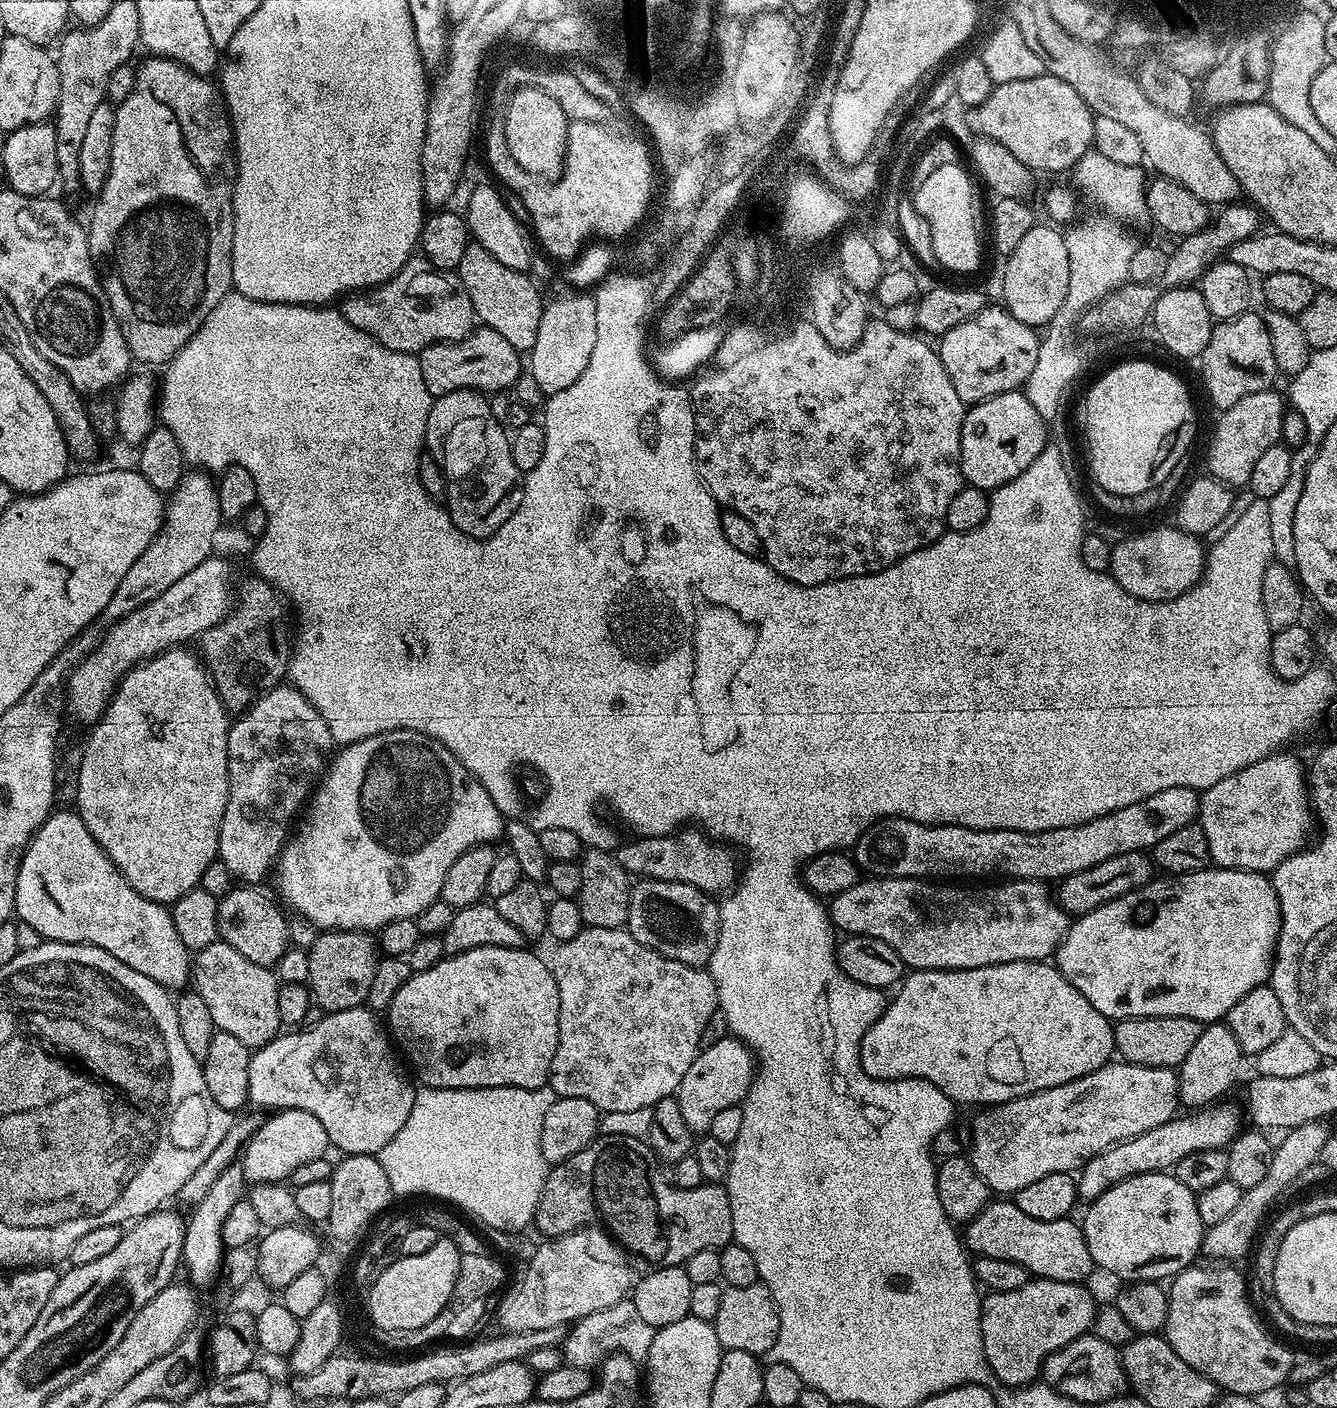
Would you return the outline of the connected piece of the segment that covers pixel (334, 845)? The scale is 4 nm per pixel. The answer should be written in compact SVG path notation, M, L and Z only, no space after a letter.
M399 728L359 740L341 747L335 753L334 759L329 763L320 783L316 785L310 797L310 803L302 816L302 823L289 835L287 844L280 851L280 859L277 860L274 869L274 880L276 876L276 884L280 887L279 899L289 909L292 907L297 917L307 920L317 930L375 933L382 926L386 926L386 922L394 922L398 918L414 918L422 914L422 910L426 910L430 902L440 899L442 881L446 878L446 870L454 866L454 858L459 858L462 854L466 854L466 850L479 844L495 845L496 839L499 841L504 835L505 823L506 818L500 813L498 806L494 806L494 798L486 794L478 778L474 778L470 770L466 770L466 766L462 766L462 762L455 760L450 750L446 750L446 746L442 746L434 738L426 734L418 734L409 728Z

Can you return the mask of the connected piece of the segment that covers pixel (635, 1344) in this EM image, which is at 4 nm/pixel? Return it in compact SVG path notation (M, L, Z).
M625 1298L614 1306L606 1306L606 1310L580 1317L567 1329L562 1345L564 1363L592 1370L615 1352L626 1354L631 1360L644 1362L650 1354L650 1342L654 1342L655 1333L656 1329L650 1326L650 1322L639 1316L631 1299Z

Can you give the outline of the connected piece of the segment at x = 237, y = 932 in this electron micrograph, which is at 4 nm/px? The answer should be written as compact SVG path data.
M233 886L224 896L219 897L218 930L220 939L234 946L238 954L250 958L250 962L258 962L258 966L272 968L290 947L290 920L284 917L285 909L275 899L272 901L266 893L260 891L264 890L256 886Z

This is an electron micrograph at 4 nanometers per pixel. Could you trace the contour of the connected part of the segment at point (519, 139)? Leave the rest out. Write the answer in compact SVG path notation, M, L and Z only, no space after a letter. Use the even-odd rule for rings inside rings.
M518 88L510 98L505 110L506 146L530 174L541 178L556 178L564 170L564 155L568 149L568 126L570 121L562 112L558 102L549 94L534 88Z

